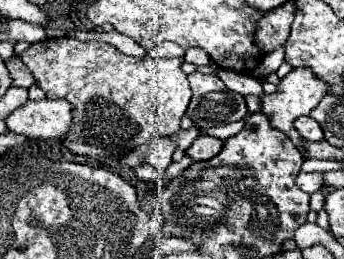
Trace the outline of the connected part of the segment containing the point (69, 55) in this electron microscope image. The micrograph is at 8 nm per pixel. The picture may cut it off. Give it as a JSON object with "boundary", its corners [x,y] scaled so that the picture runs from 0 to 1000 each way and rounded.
{"boundary":[[[221,147],[105,162],[58,224],[93,270],[134,378],[192,386],[215,409],[209,486],[180,556],[209,595],[291,625],[343,618],[453,525],[512,517],[558,378],[547,301],[529,278],[535,224],[390,224],[320,170],[233,162]]]}

